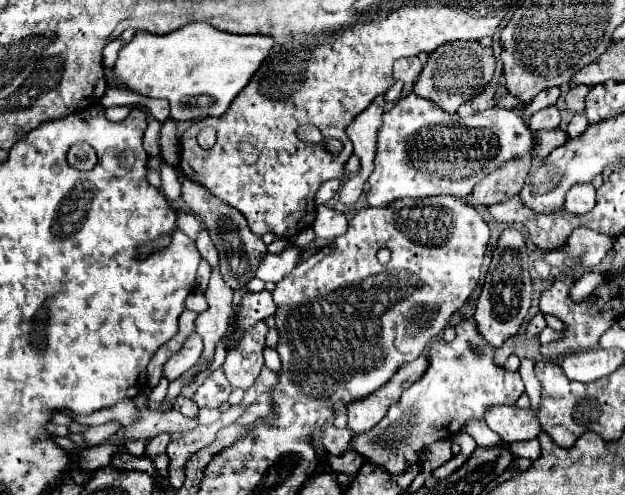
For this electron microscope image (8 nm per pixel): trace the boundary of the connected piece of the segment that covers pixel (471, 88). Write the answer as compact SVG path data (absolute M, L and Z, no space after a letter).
M478 40L448 42L448 46L440 46L436 52L428 56L428 62L420 72L412 90L416 96L438 104L444 112L456 114L464 102L478 96L484 90L484 86L492 82L494 70L496 70L496 60L492 48L484 48Z

